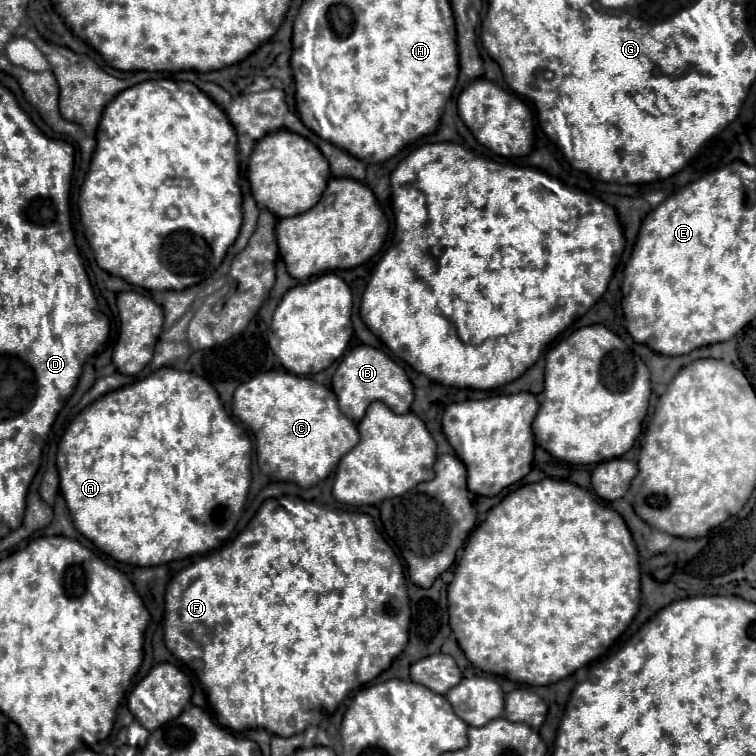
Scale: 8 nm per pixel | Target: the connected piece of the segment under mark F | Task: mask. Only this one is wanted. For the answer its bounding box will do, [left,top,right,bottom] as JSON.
[165,497,409,737]

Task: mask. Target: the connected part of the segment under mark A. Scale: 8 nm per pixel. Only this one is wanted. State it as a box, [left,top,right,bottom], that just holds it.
[57,367,251,567]

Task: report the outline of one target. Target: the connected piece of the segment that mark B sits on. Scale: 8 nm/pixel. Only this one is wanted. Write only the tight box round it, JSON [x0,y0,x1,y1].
[333,345,413,421]

